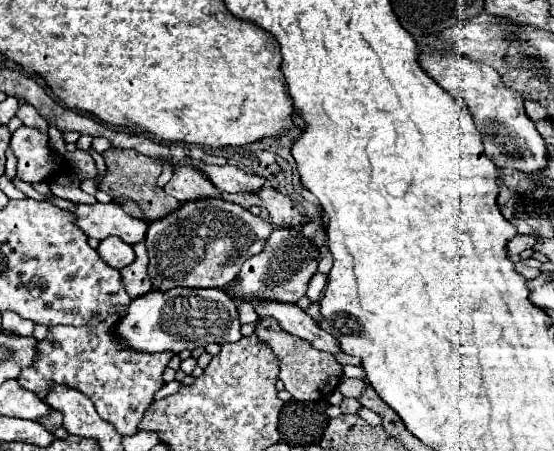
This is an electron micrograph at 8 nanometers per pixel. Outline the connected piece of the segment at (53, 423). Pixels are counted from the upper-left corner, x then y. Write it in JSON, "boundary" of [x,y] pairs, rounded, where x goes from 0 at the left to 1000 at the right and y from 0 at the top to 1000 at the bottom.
{"boundary":[[[90,907],[90,920],[83,920],[79,929],[72,929],[72,938],[76,938],[90,960],[97,960],[105,947],[112,947],[112,916]]]}

